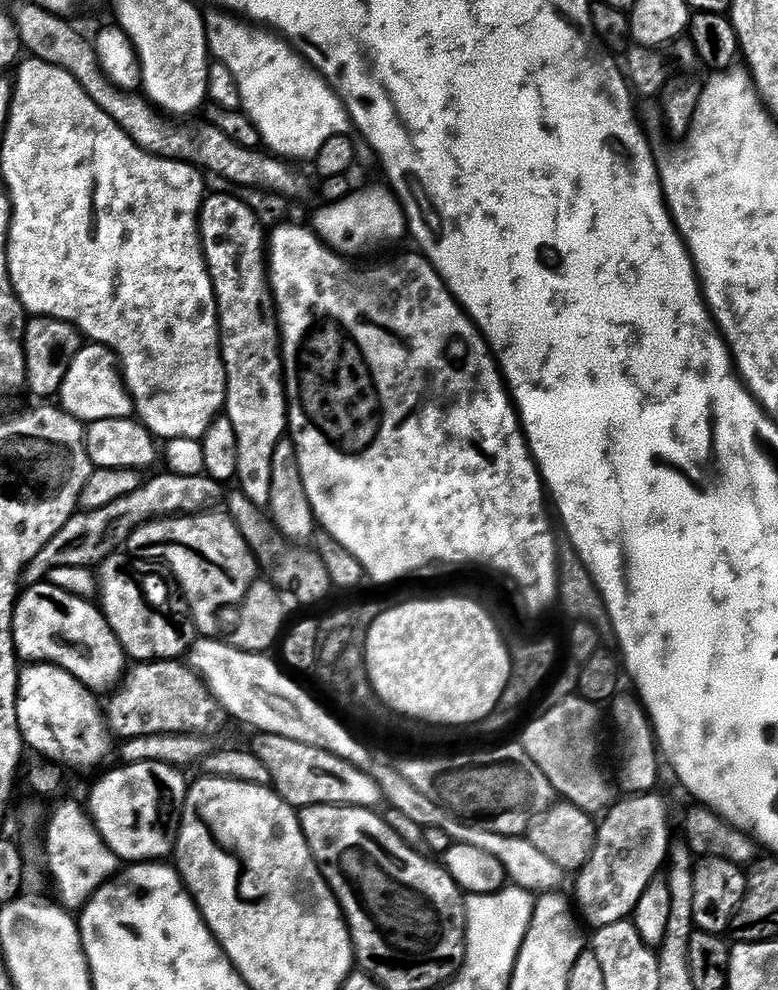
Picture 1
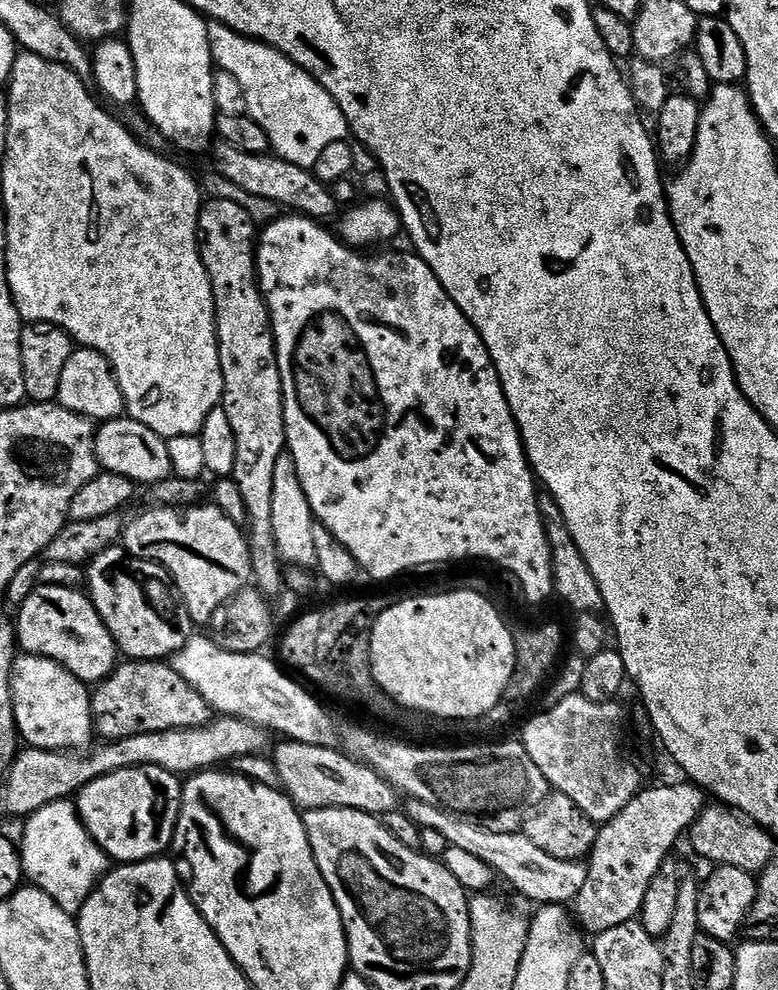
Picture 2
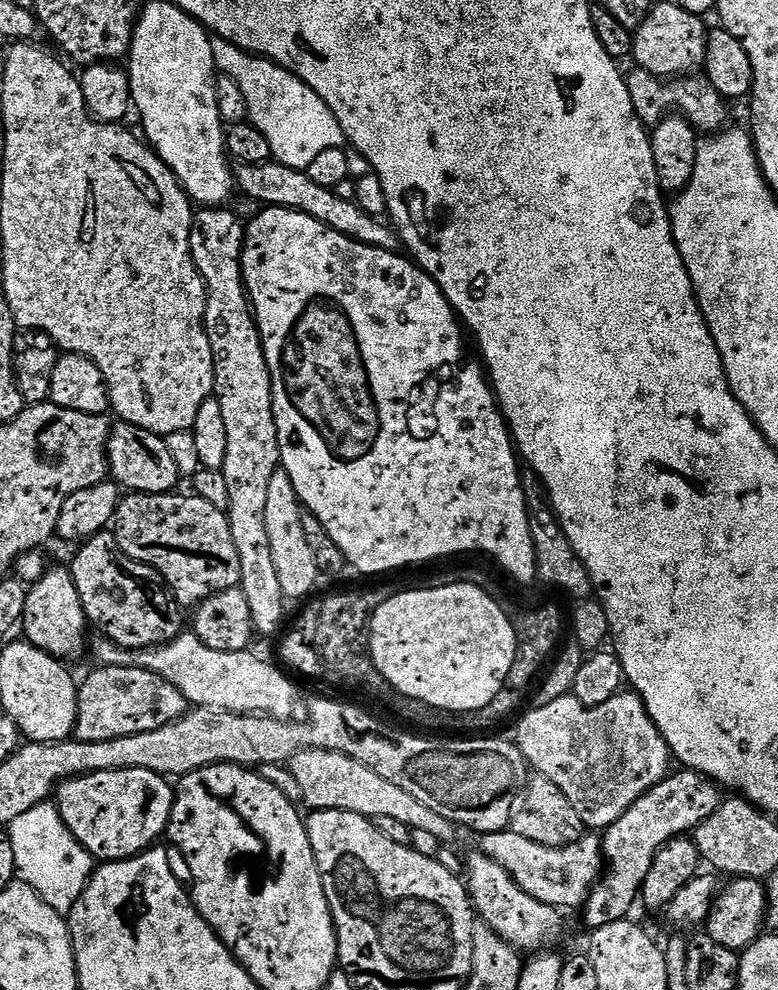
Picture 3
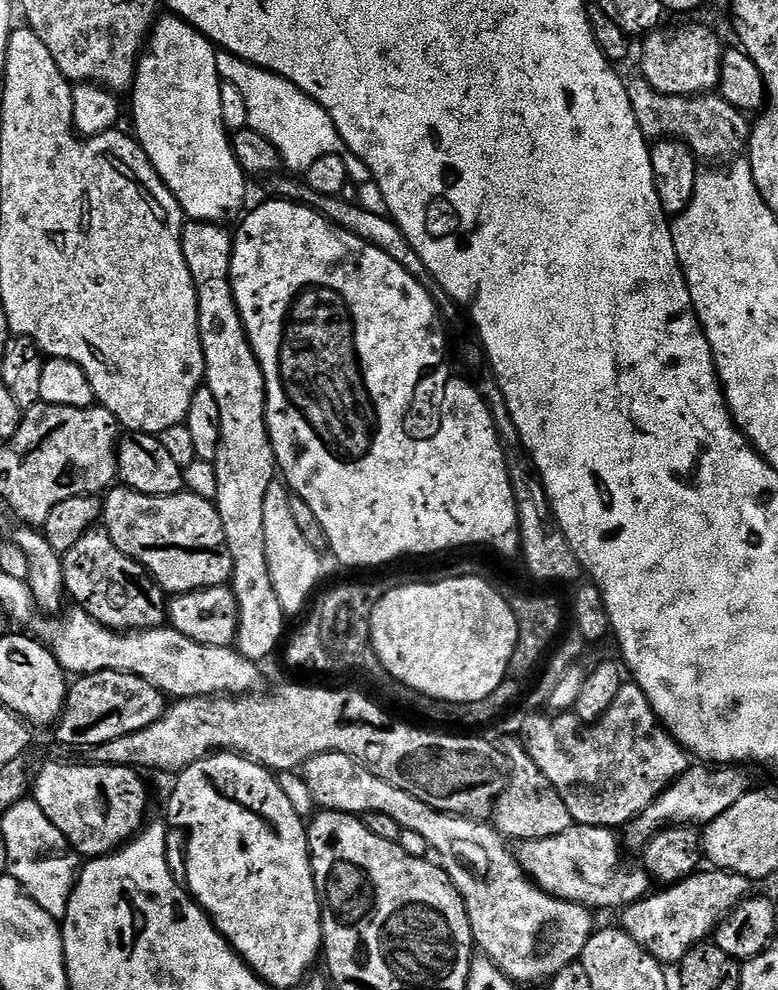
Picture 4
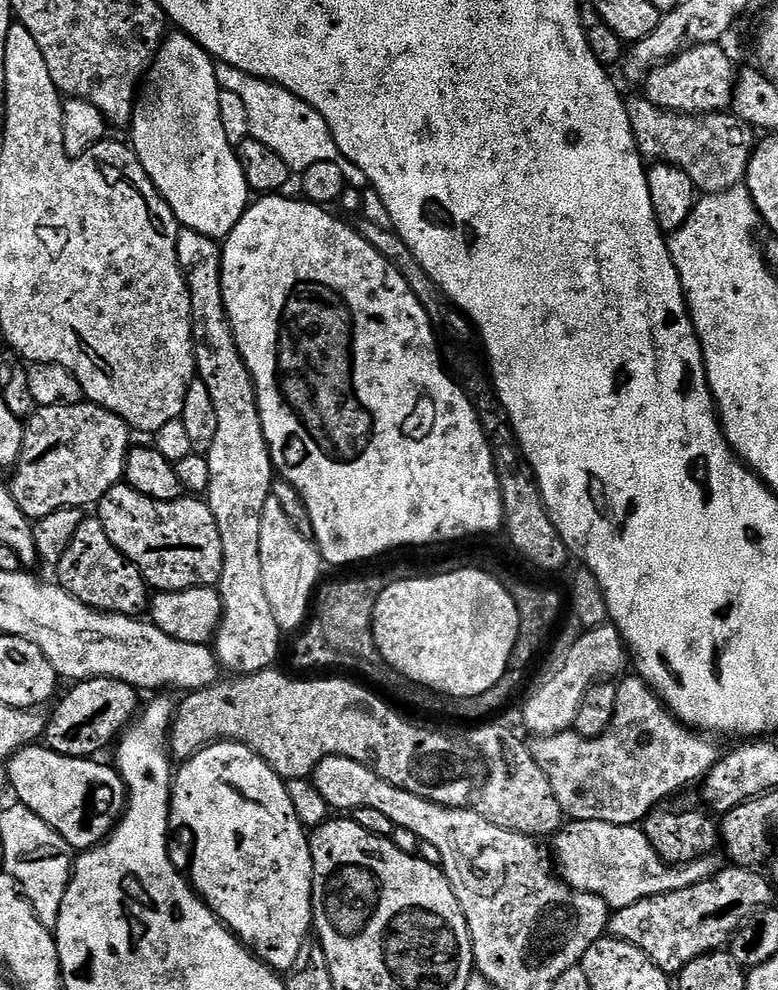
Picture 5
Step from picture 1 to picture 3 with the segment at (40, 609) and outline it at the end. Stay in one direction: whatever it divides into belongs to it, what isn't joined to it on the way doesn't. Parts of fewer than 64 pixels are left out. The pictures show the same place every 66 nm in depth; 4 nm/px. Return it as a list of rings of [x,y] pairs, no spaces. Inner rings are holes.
[[[53,567],[38,583],[28,588],[22,632],[28,635],[25,636],[27,643],[57,658],[76,656],[83,650],[84,635],[90,632],[90,625],[82,606],[82,598],[78,598],[78,586],[74,586],[74,578],[67,567]]]

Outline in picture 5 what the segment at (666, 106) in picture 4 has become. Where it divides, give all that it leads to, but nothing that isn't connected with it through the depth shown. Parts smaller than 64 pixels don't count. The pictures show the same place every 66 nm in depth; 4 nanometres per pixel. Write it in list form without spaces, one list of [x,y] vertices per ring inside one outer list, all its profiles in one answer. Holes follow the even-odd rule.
[[[639,98],[640,100],[631,101],[628,104],[628,117],[630,118],[630,124],[636,135],[636,145],[640,151],[641,156],[648,162],[659,162],[662,164],[673,164],[678,166],[682,170],[686,170],[686,174],[690,174],[690,178],[695,182],[697,189],[701,193],[711,194],[714,192],[725,192],[727,188],[735,188],[741,183],[748,175],[748,163],[752,157],[752,149],[756,147],[758,143],[757,133],[749,126],[749,124],[743,124],[736,115],[731,111],[725,110],[722,112],[710,112],[707,116],[685,116],[683,112],[668,112],[664,108],[654,106],[654,102],[650,102],[647,98]]]

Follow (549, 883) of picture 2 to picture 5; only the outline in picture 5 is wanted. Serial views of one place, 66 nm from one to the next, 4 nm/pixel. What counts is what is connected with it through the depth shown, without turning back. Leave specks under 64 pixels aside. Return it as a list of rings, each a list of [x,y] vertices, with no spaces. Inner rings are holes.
[[[572,820],[553,837],[552,843],[554,860],[563,880],[574,889],[603,898],[614,912],[648,897],[690,888],[715,877],[724,866],[723,859],[716,854],[689,863],[666,864],[639,825]]]

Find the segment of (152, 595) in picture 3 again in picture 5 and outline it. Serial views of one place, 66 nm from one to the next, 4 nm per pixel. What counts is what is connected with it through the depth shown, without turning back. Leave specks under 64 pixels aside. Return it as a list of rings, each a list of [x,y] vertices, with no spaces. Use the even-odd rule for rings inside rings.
[[[86,518],[82,522],[82,526],[78,526],[78,534],[74,534],[66,554],[62,554],[59,564],[55,565],[54,572],[56,572],[55,579],[60,587],[98,612],[113,612],[119,616],[140,618],[149,611],[149,584],[144,581],[144,575],[138,570],[138,566],[134,566],[134,562],[127,560],[114,546],[114,542],[110,542],[110,538],[106,538],[106,530],[98,518]]]

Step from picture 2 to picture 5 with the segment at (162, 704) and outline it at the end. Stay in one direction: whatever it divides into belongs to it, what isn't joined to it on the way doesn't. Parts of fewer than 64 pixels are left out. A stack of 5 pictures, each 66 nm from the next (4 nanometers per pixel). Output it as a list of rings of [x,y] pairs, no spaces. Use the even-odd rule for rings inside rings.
[[[114,678],[81,680],[69,688],[72,689],[64,697],[61,695],[55,701],[56,709],[51,709],[48,728],[43,734],[47,747],[63,756],[92,758],[100,754],[96,752],[102,751],[108,743],[111,745],[131,725],[142,708],[141,693]]]

